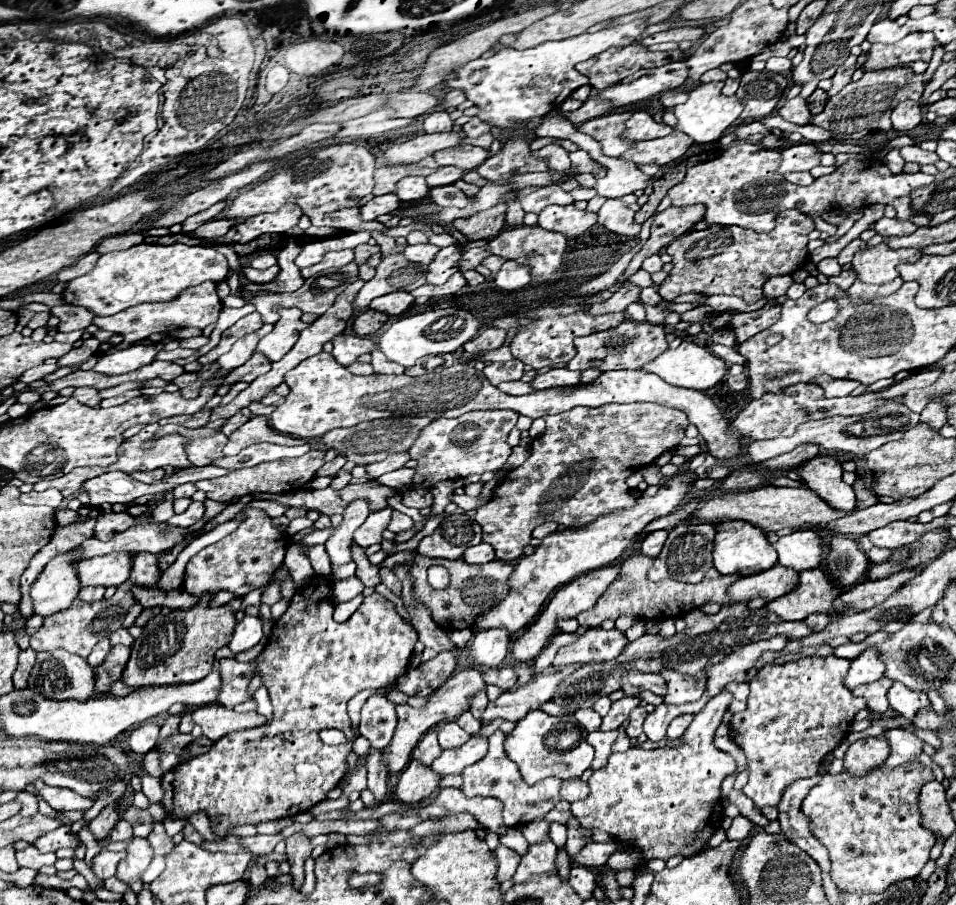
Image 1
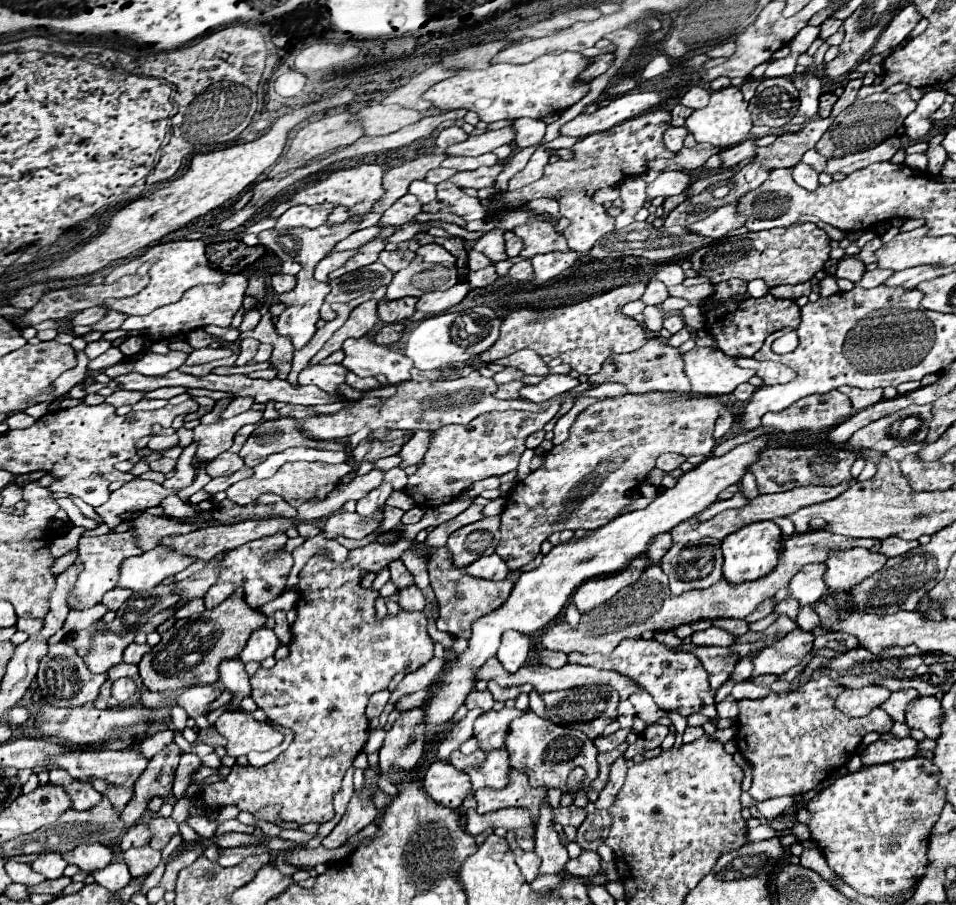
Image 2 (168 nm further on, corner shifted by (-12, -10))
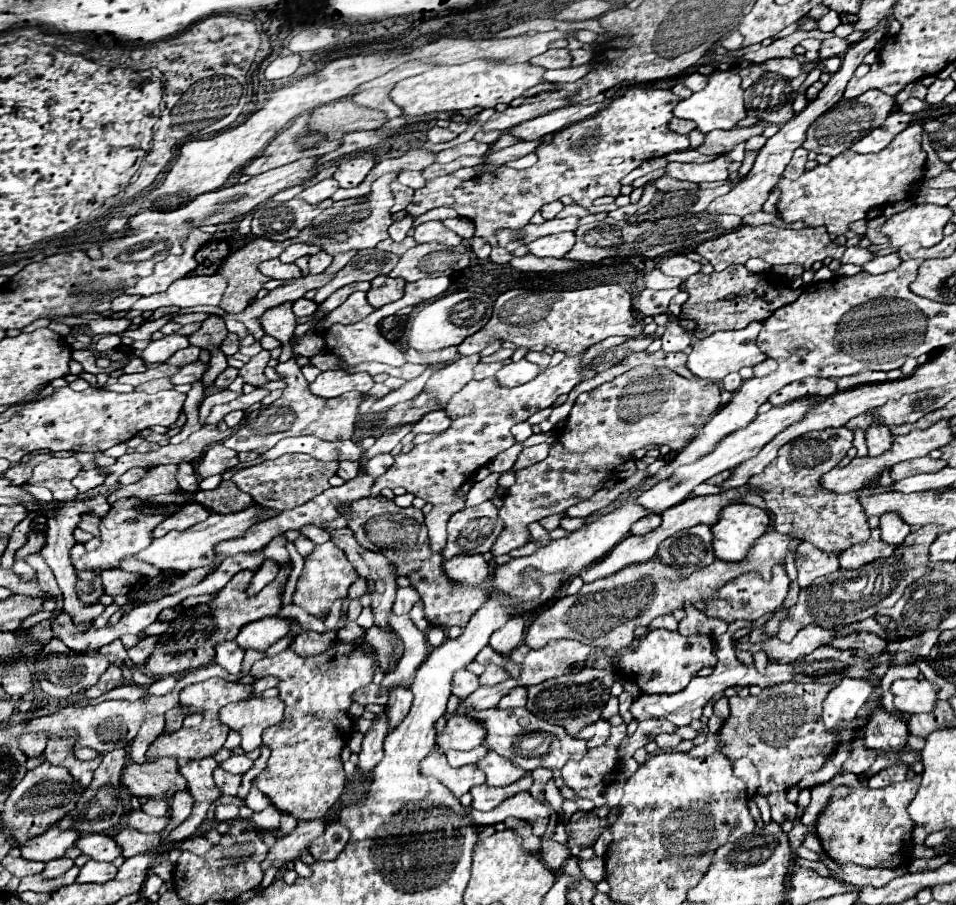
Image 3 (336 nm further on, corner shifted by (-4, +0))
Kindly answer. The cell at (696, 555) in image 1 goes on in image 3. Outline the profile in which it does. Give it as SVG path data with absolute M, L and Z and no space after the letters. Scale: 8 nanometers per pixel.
M697 525L687 531L675 533L675 537L667 537L659 549L657 555L659 559L675 567L681 575L691 575L697 569L703 569L715 561L713 555L713 533L709 527Z

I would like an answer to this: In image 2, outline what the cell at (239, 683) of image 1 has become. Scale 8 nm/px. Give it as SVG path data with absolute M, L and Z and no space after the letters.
M237 657L221 661L219 677L221 677L223 687L235 695L231 701L233 705L241 703L243 697L251 695L251 685L249 685L249 675L245 673L245 663L239 661Z

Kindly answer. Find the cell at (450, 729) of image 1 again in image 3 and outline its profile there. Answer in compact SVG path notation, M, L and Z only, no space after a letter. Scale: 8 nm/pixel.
M479 745L471 751L457 751L457 749L449 749L445 751L447 761L451 767L461 767L461 765L469 765L469 763L477 763L479 759L483 759L483 755L487 753L485 745Z

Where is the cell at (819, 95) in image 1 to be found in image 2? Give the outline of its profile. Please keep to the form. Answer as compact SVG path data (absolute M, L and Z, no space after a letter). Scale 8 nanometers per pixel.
M823 93L821 97L819 97L819 117L829 117L831 115L831 107L833 107L833 103L837 101L837 95L833 95L833 93Z

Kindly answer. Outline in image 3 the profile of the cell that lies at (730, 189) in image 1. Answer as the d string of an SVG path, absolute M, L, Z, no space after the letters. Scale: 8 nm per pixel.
M911 123L879 153L859 155L849 149L833 157L827 165L817 165L815 169L805 171L797 181L779 179L777 211L781 219L803 219L809 227L823 225L833 235L845 235L849 225L863 219L869 209L909 199L915 191L919 191L925 177L923 167L927 153L921 149L921 133L923 127L919 123Z

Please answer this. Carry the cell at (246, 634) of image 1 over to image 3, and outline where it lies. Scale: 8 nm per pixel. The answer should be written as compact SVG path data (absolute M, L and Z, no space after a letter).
M263 617L259 621L247 623L239 635L237 643L241 649L255 649L255 651L265 651L271 647L275 641L285 637L289 633L289 621L287 619L277 619L277 617Z

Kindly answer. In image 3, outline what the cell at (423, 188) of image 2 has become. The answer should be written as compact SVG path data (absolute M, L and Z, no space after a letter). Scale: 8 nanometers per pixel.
M401 171L397 181L411 187L411 189L421 189L425 185L425 179L423 179L421 171Z

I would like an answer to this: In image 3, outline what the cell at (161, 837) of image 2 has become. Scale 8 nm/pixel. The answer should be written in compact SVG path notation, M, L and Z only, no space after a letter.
M189 791L177 792L171 799L171 817L169 817L169 827L165 827L159 835L167 837L179 823L183 823L187 819L187 815L191 813L194 806L194 799Z

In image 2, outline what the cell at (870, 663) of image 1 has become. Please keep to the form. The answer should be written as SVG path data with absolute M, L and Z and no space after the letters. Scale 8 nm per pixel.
M869 685L863 689L845 689L837 697L835 707L847 717L865 717L873 709L877 709L881 703L885 703L889 695L891 695L889 689L877 687L877 685Z

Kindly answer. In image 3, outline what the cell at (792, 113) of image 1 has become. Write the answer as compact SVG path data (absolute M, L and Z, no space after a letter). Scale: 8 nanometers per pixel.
M769 59L763 63L763 67L767 71L777 71L785 79L795 79L801 73L805 73L803 63L799 63L797 59Z

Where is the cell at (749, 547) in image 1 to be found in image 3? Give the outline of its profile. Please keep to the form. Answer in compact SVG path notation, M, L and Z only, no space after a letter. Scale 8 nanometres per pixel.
M737 503L723 511L713 531L713 551L721 561L743 561L755 541L769 529L769 515L753 505Z

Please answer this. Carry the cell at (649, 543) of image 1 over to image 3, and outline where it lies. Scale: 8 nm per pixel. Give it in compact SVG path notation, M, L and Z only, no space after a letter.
M645 515L645 517L641 517L641 519L631 527L631 533L633 533L633 535L645 535L645 533L655 531L659 525L661 525L661 515Z

